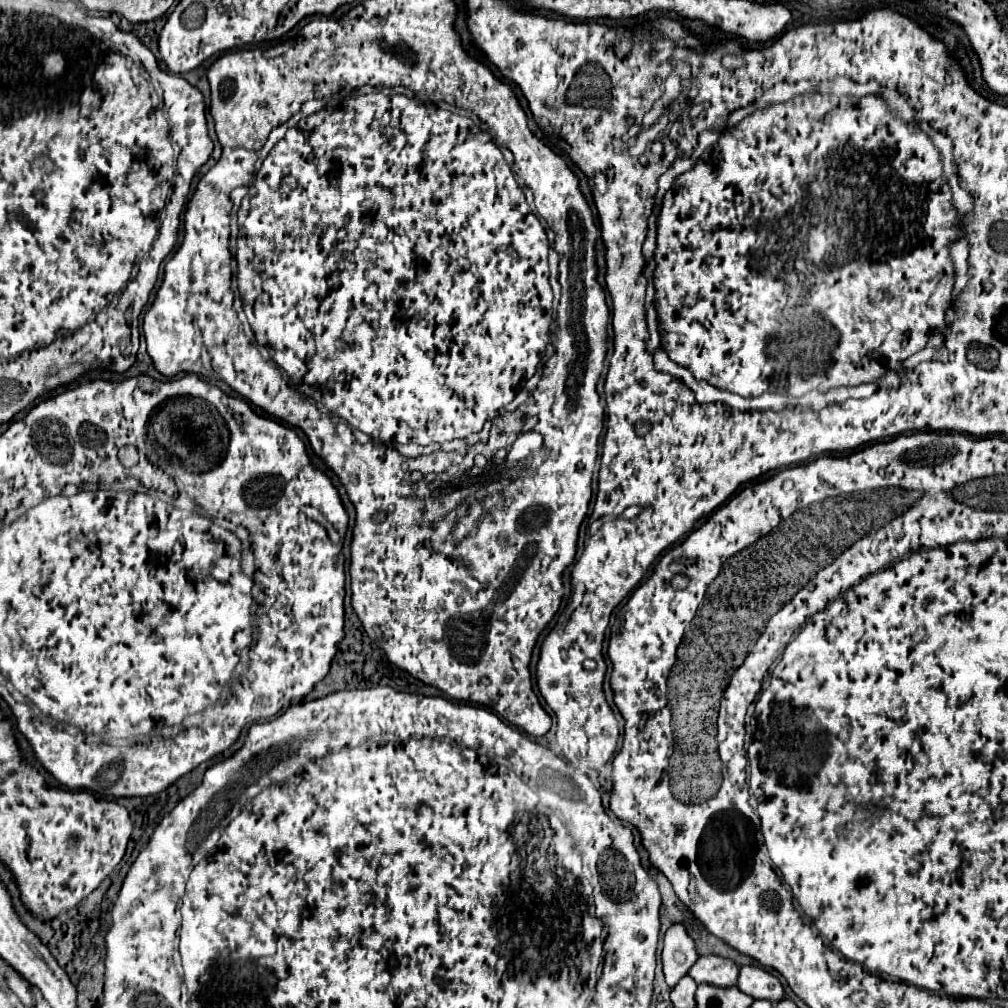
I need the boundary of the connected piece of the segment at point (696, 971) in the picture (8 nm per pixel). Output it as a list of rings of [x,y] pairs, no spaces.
[[[717,954],[699,956],[697,962],[689,970],[689,976],[695,982],[707,982],[707,984],[723,986],[723,988],[735,986],[737,974],[739,974],[739,966]]]

